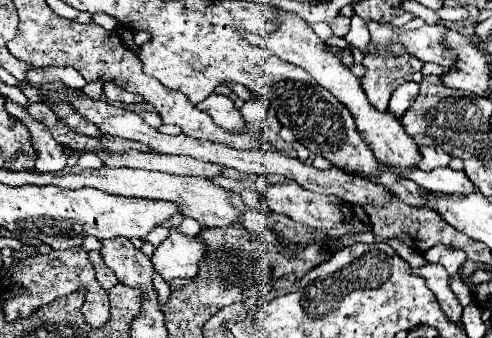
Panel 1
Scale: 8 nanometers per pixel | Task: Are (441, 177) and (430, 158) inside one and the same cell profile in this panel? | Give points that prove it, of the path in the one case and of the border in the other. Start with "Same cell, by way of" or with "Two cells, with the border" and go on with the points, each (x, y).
Two cells, with the border (417, 167), (424, 171), (431, 171), (438, 167), (448, 167)

